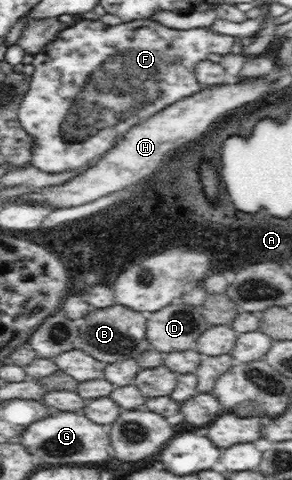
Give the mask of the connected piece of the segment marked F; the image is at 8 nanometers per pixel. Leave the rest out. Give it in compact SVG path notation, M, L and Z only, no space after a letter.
M150 17L139 18L138 22L122 23L119 26L107 26L102 21L93 22L93 20L81 19L75 25L60 31L59 35L50 44L47 44L37 54L34 54L32 64L35 67L35 72L33 72L29 90L24 93L18 110L19 127L26 130L28 136L31 136L31 140L34 141L31 165L43 170L43 172L63 172L63 170L87 168L89 162L94 164L108 152L110 147L113 147L114 141L117 142L129 129L139 126L139 123L142 123L148 116L157 114L159 110L171 106L171 103L179 102L182 98L191 97L191 94L203 90L203 82L199 82L194 74L194 67L197 62L201 62L201 60L211 62L211 58L219 58L219 54L231 54L231 46L235 46L235 42L239 42L239 38L235 38L235 36L216 34L211 32L211 28L209 30L208 28L176 30L162 26Z

